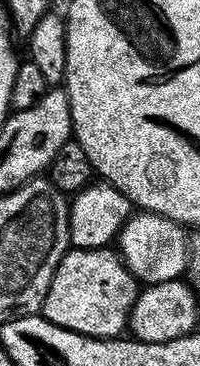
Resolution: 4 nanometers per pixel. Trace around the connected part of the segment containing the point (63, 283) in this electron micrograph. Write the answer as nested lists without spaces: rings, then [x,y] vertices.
[[[74,247],[64,254],[59,263],[59,268],[52,277],[51,289],[42,305],[42,316],[48,317],[66,329],[72,329],[86,337],[119,337],[128,328],[131,320],[131,308],[139,298],[140,282],[128,271],[123,264],[118,252],[110,248],[102,249],[77,249]]]

